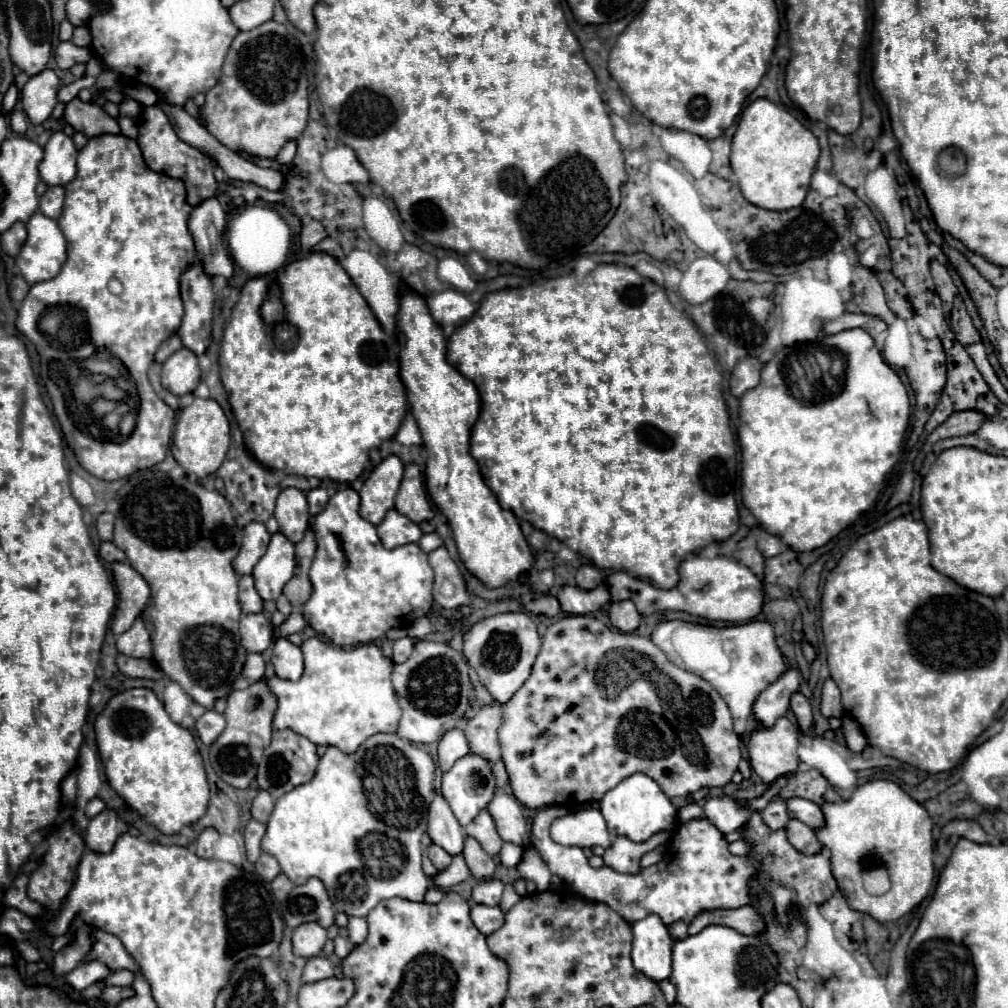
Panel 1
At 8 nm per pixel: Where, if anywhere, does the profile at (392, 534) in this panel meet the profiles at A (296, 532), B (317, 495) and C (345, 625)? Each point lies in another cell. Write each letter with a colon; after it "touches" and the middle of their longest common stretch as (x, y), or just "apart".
A: apart
B: apart
C: touches (392, 548)

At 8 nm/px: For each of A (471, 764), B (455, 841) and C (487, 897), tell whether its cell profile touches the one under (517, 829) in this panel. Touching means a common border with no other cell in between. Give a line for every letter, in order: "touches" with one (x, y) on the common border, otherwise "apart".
A: touches (491, 800)
B: apart
C: apart

